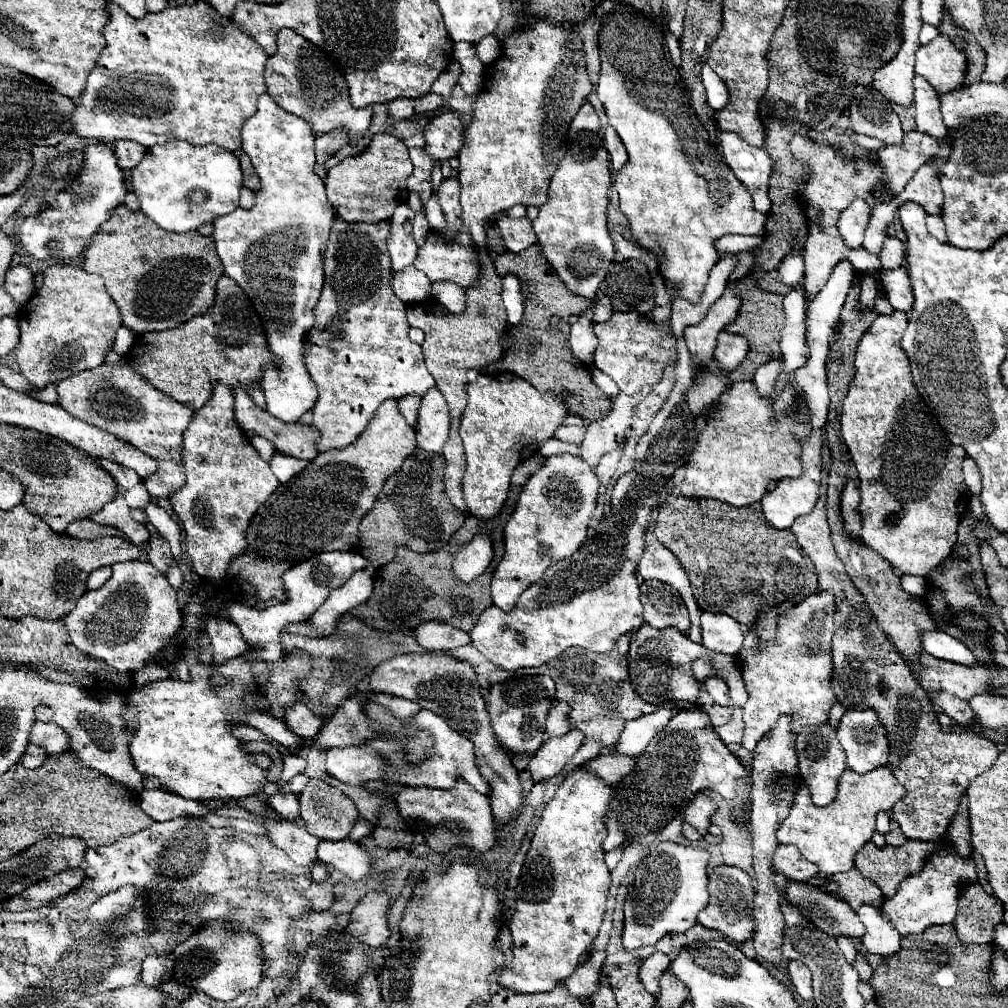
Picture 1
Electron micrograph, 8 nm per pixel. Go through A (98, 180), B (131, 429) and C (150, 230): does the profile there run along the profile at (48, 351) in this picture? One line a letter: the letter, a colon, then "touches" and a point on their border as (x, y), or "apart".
A: touches (67, 263)
B: touches (78, 372)
C: touches (106, 289)

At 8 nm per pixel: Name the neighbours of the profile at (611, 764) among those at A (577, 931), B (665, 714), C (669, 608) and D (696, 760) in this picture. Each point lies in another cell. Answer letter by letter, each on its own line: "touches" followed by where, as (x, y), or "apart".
A: touches (596, 776)
B: touches (622, 755)
C: apart
D: touches (626, 773)

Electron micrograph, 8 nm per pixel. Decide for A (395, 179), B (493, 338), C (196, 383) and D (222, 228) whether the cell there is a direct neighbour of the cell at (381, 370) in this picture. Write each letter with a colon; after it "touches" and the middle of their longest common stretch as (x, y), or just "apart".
A: touches (360, 221)
B: touches (426, 366)
C: apart
D: touches (315, 318)

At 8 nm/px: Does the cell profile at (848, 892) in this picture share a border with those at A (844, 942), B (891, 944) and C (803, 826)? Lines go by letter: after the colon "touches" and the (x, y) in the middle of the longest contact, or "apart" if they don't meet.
A: apart
B: touches (868, 904)
C: touches (839, 872)

